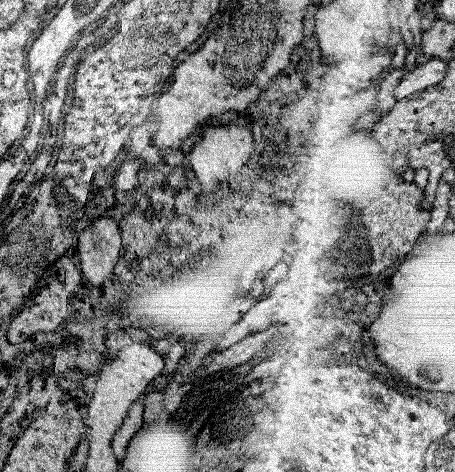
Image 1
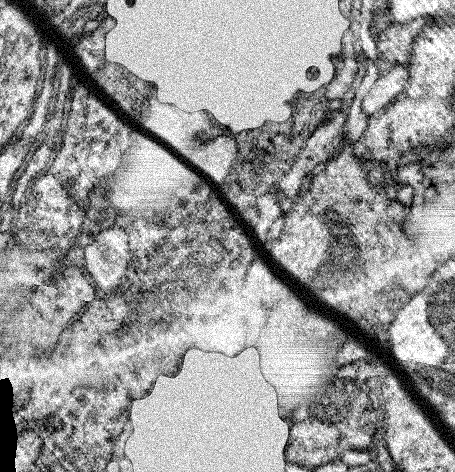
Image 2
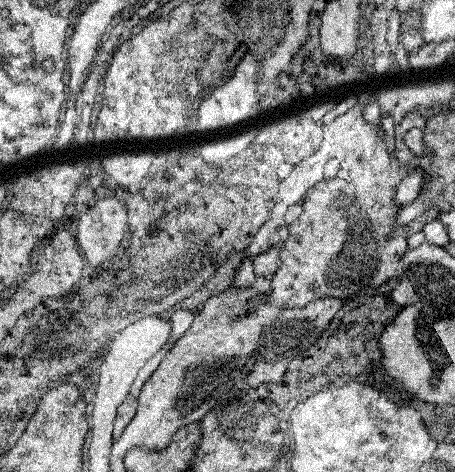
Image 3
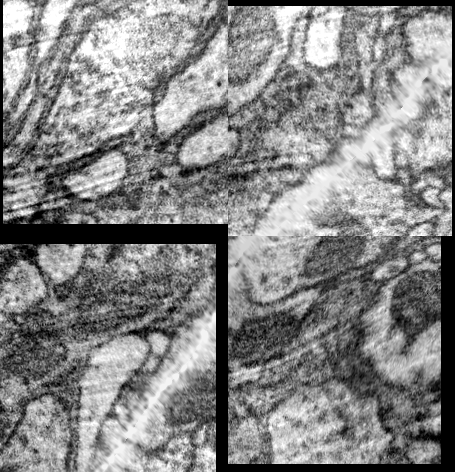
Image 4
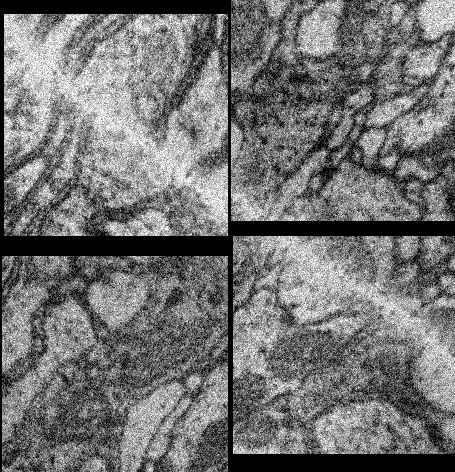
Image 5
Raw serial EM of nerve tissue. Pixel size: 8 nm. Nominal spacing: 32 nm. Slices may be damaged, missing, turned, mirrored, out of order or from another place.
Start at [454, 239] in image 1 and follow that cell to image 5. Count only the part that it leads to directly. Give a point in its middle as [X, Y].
[453, 284]

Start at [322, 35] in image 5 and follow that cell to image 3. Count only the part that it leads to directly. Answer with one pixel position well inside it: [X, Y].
[340, 25]

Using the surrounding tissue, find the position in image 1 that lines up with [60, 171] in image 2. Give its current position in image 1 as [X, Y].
[57, 184]

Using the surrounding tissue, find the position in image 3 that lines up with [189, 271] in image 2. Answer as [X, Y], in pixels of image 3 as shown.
[180, 263]

